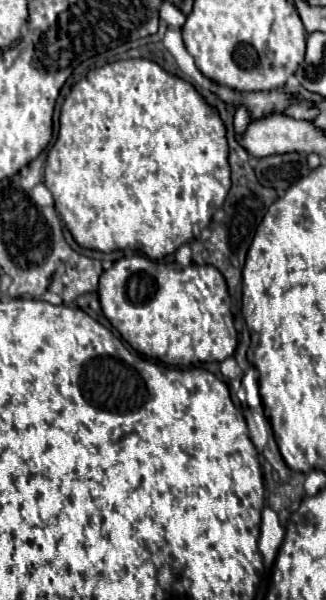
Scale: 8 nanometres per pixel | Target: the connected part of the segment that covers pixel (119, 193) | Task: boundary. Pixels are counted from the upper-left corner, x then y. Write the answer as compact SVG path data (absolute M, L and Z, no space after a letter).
M125 59L125 61L115 61L107 63L101 69L93 69L87 73L83 81L79 81L71 93L67 95L63 107L61 107L61 117L59 117L59 137L55 145L51 147L45 163L45 187L51 191L55 199L55 209L59 211L61 219L65 221L67 229L71 231L73 239L93 251L135 251L139 255L145 255L149 259L163 259L171 253L175 253L181 245L189 243L191 239L199 237L203 229L209 227L213 211L223 205L229 187L231 187L231 169L229 169L229 145L225 137L227 129L225 123L215 107L207 103L207 99L185 79L167 73L161 69L157 63L149 59Z

